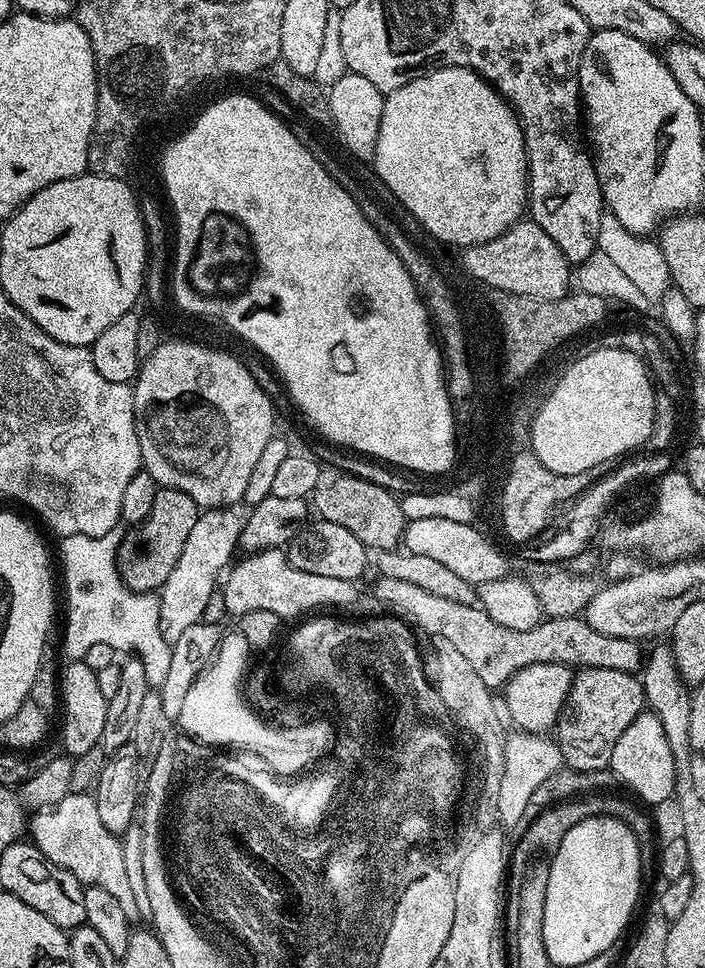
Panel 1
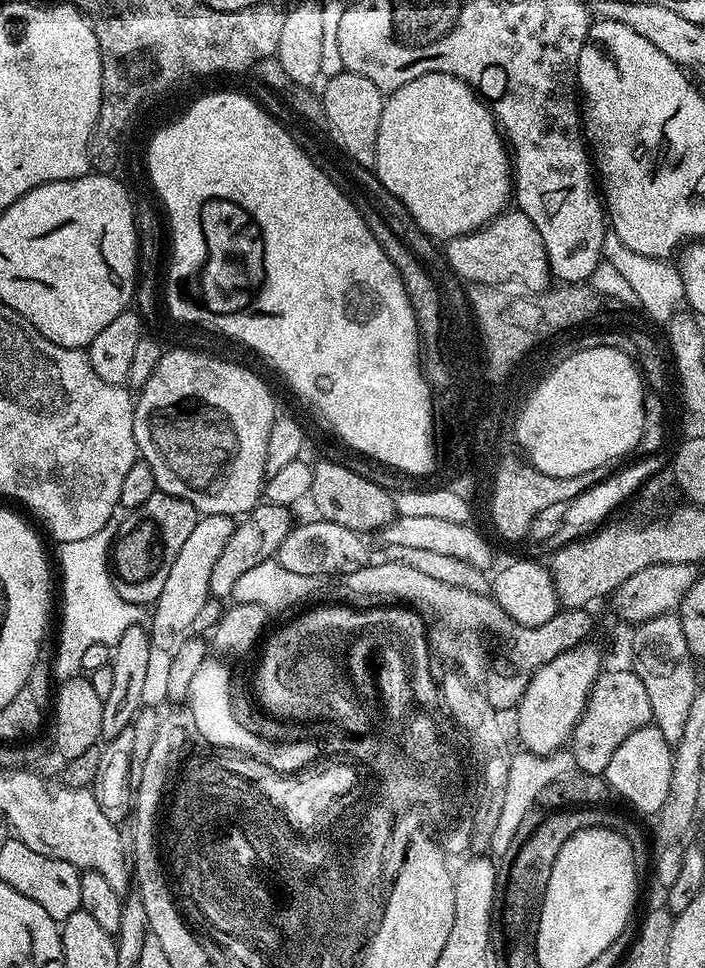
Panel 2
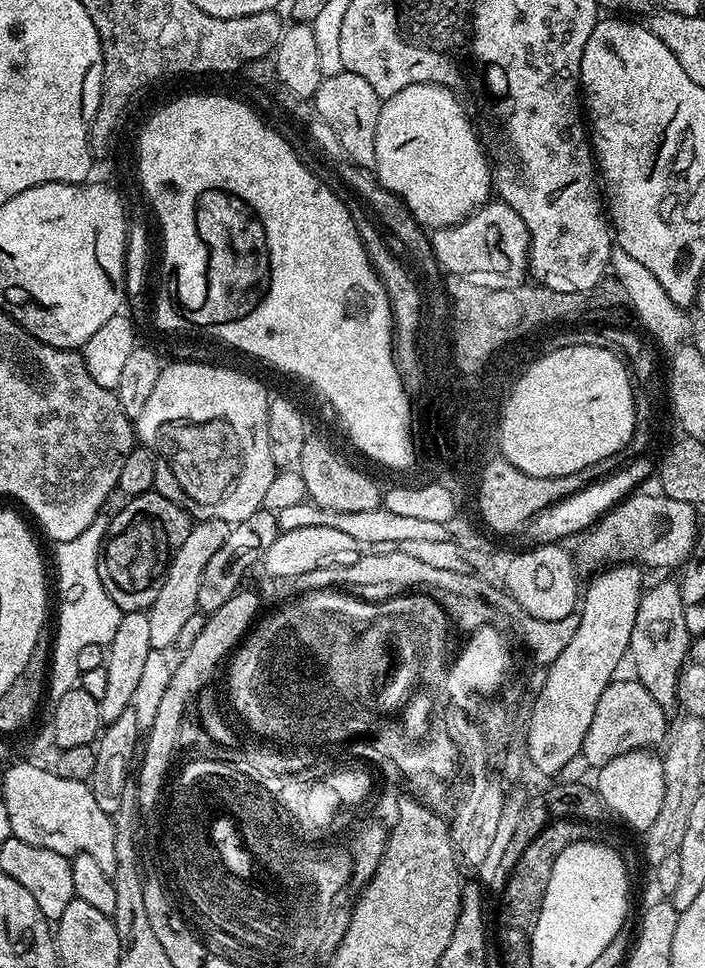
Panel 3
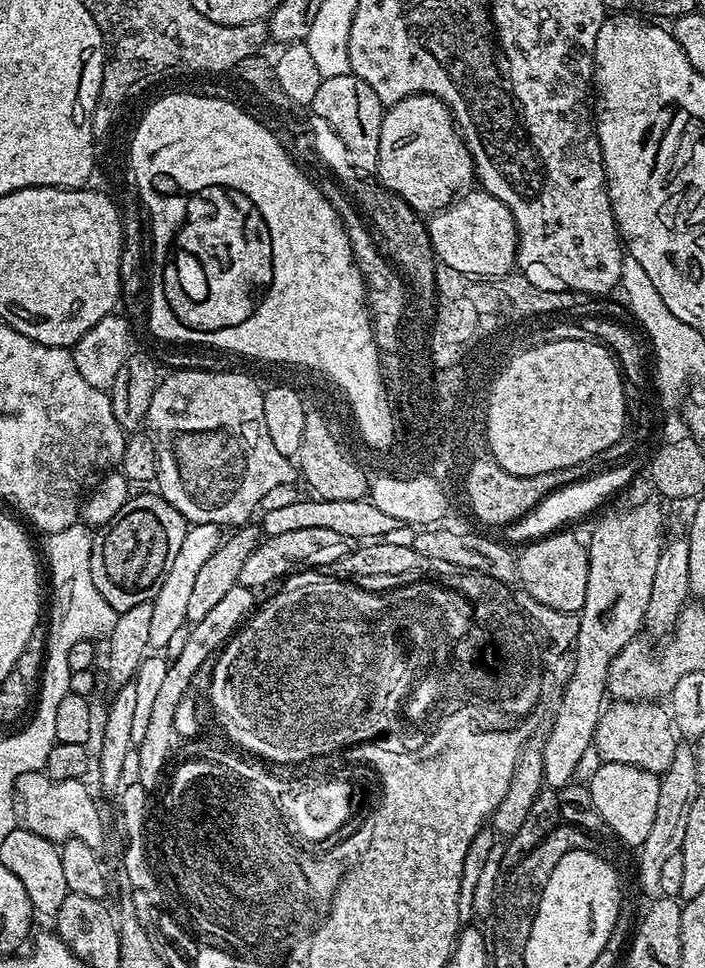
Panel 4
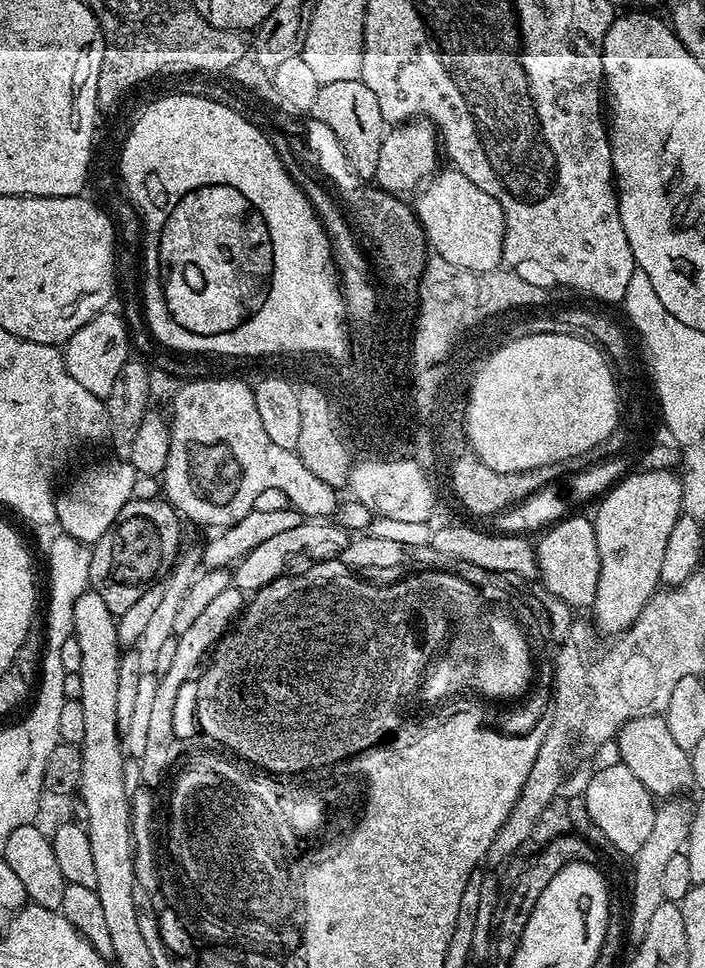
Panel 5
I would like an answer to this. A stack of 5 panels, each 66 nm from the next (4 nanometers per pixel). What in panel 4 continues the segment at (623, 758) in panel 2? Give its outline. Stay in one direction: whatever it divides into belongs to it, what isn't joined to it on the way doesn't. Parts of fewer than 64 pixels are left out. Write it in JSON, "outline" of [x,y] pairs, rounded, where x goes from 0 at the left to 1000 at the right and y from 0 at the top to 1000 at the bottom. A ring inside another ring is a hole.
{"outline":[[[852,788],[848,800],[833,807],[840,818],[841,832],[857,847],[861,858],[868,858],[885,872],[906,874],[916,870],[922,853],[928,853],[928,841],[933,837],[936,802],[892,789]]]}

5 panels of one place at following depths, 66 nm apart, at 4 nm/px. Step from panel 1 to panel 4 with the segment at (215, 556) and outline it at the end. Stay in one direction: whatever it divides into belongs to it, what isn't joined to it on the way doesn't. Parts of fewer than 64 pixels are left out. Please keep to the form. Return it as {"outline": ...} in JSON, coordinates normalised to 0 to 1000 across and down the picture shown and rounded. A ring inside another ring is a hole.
{"outline":[[[284,540],[268,544],[251,575],[243,582],[243,587],[237,591],[224,614],[214,621],[217,629],[217,637],[213,642],[211,668],[214,670],[233,671],[227,669],[235,668],[248,659],[255,649],[258,648],[258,651],[262,648],[265,623],[271,617],[271,607],[275,606],[277,595],[287,589],[288,582],[316,561],[318,552],[313,550],[316,550],[313,542],[304,540]]]}

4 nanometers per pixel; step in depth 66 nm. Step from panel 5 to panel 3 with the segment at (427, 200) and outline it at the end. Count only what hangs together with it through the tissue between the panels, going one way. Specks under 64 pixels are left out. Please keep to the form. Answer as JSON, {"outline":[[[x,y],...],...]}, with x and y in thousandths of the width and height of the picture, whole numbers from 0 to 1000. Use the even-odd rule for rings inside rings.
{"outline":[[[689,210],[655,229],[617,237],[610,245],[614,262],[618,263],[618,269],[631,282],[660,287],[711,285],[715,288],[711,290],[715,291],[738,291],[750,284],[749,235],[718,210]]]}

